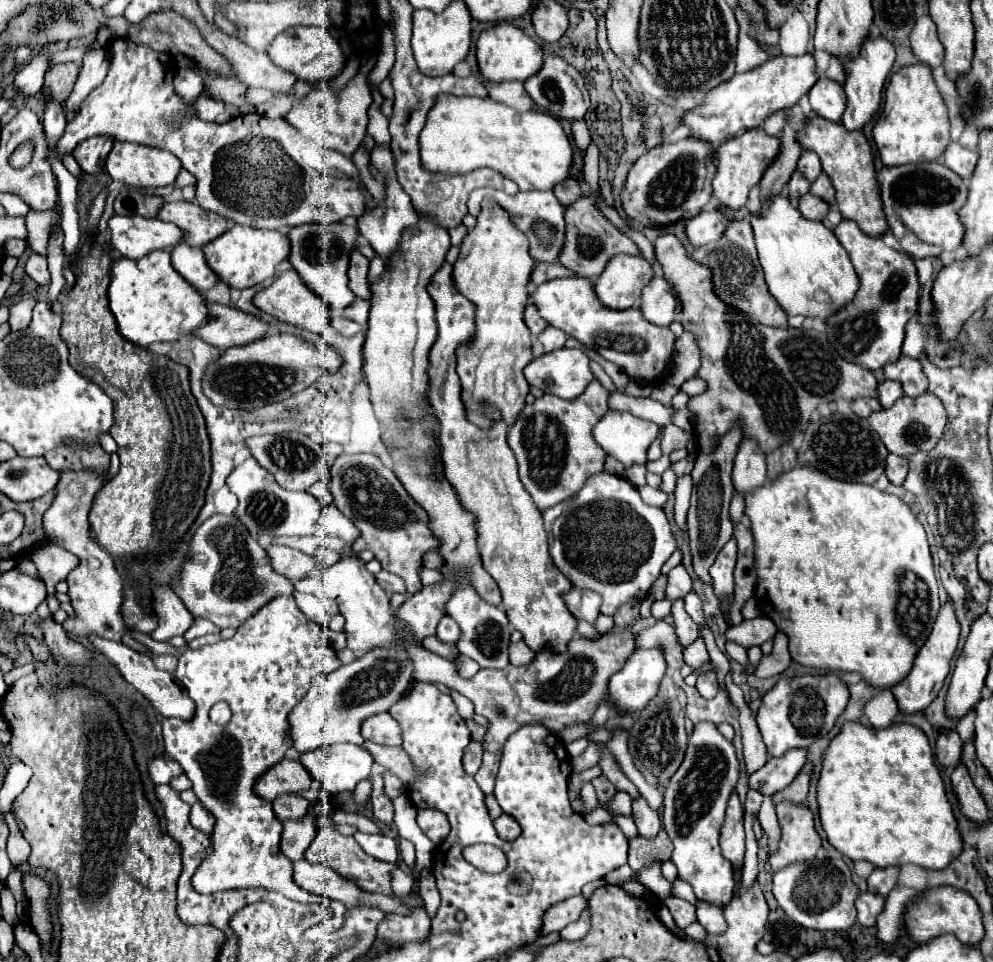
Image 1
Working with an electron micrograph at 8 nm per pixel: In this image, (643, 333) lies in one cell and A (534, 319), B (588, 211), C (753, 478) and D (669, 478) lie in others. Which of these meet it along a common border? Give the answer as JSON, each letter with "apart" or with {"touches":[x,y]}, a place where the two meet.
{"A":{"touches":[538,312]},"B":{"touches":[584,277]},"C":"apart","D":"apart"}

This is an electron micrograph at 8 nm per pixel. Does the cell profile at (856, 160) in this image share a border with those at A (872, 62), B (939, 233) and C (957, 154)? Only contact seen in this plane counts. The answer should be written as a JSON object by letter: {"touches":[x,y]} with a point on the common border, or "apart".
{"A":{"touches":[847,128]},"B":{"touches":[882,202]},"C":"apart"}

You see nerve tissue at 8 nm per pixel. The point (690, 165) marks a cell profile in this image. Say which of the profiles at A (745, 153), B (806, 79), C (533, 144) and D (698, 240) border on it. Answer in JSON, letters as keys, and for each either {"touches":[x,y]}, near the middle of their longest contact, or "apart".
{"A":{"touches":[714,172]},"B":{"touches":[703,140]},"C":"apart","D":{"touches":[698,213]}}

